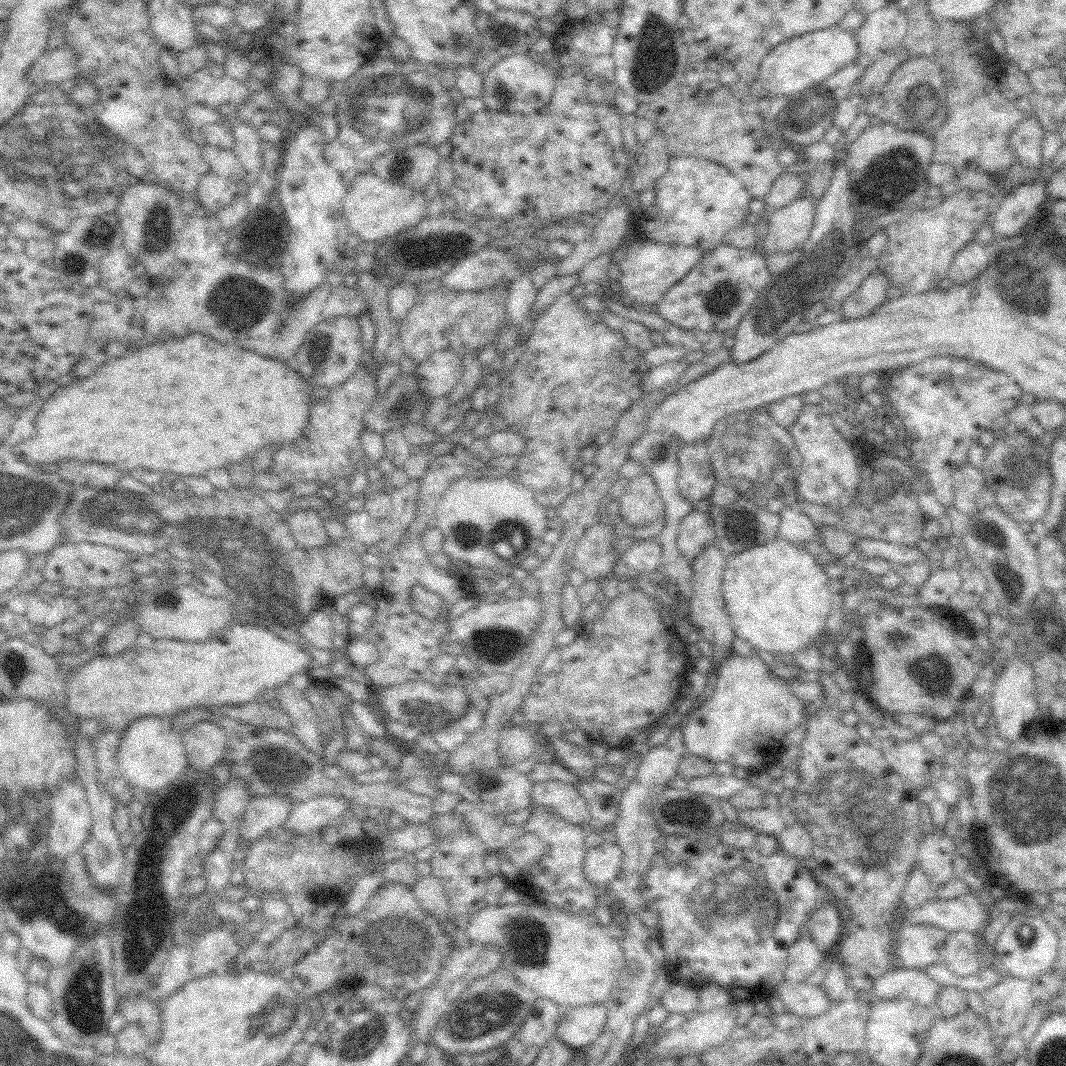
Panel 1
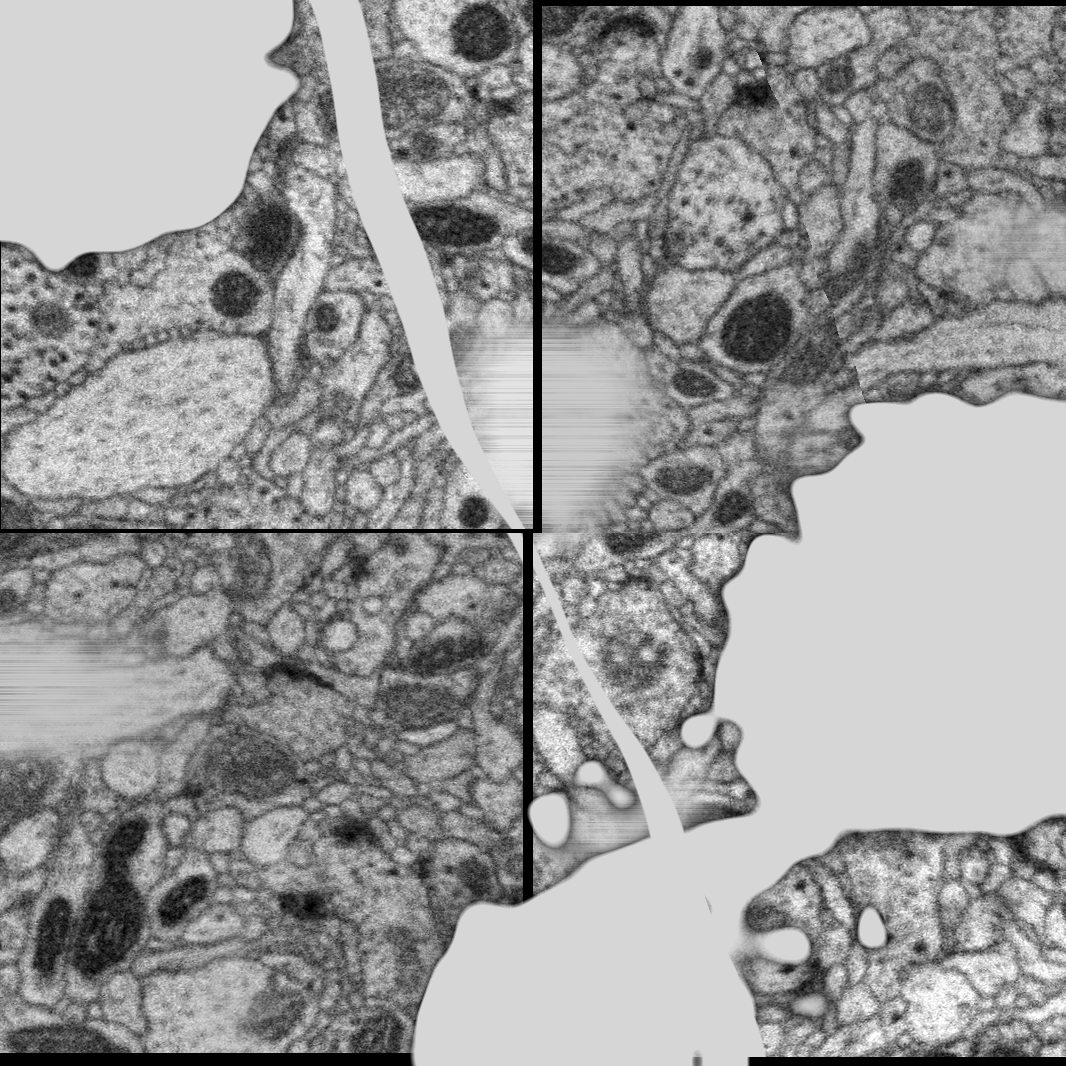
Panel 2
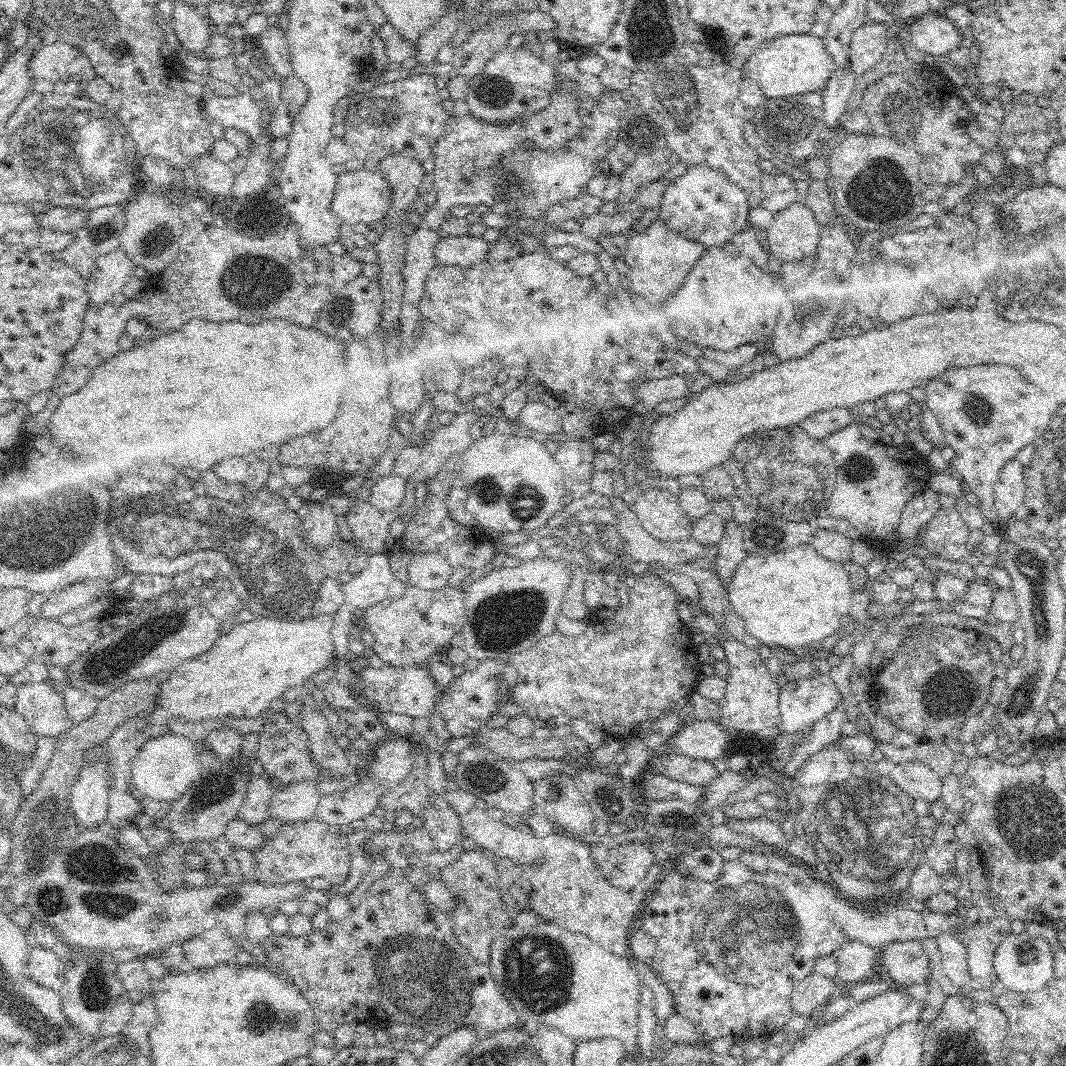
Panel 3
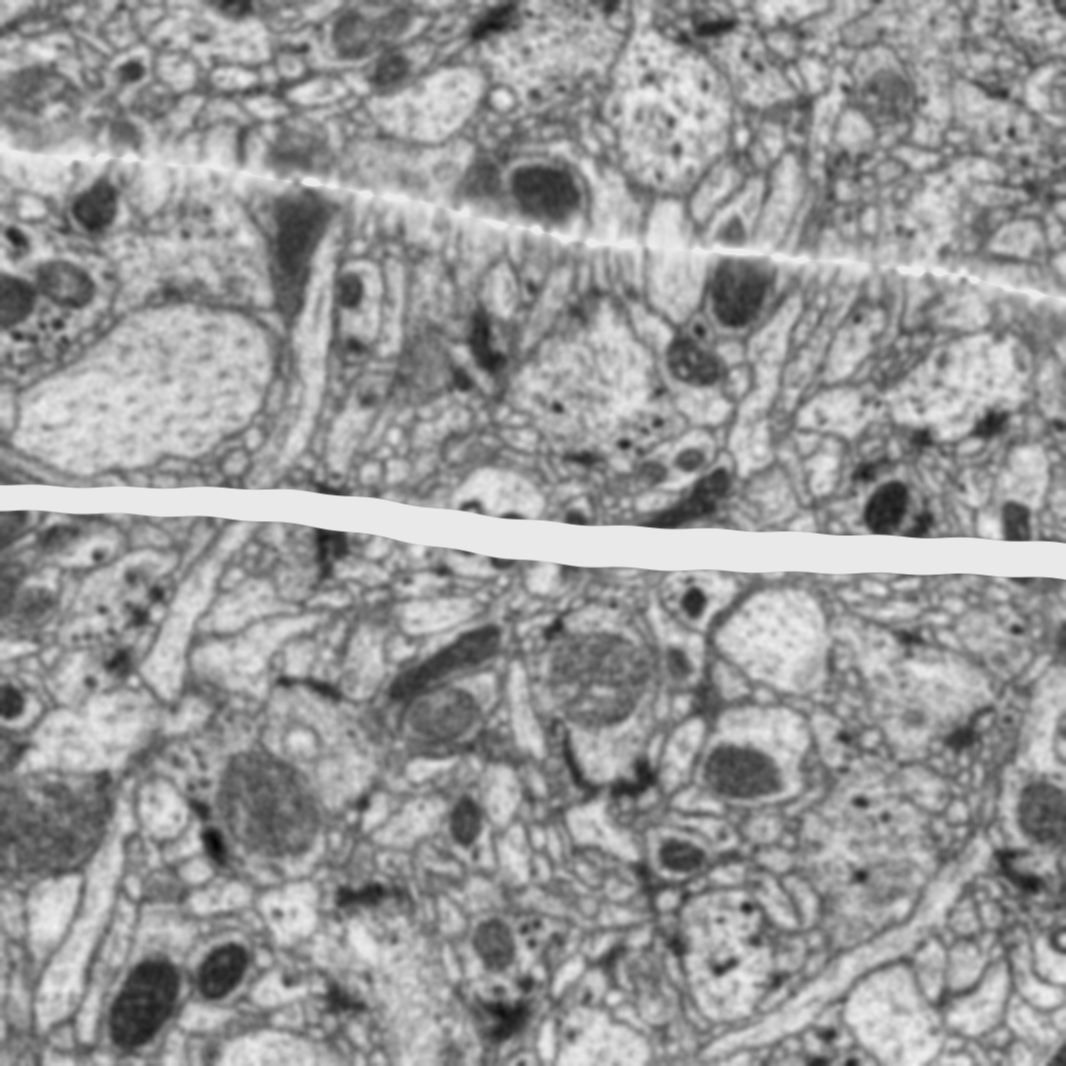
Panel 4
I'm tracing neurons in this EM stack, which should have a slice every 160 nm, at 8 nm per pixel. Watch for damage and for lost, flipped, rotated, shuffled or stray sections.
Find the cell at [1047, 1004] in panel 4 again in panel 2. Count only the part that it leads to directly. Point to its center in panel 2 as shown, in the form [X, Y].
[1029, 901]

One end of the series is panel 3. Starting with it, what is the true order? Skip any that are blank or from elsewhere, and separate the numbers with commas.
3, 1, 2, 4

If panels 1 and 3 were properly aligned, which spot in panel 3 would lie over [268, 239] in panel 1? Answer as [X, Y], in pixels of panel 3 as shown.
[271, 221]

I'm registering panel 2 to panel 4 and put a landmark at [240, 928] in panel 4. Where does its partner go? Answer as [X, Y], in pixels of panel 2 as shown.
[196, 866]

